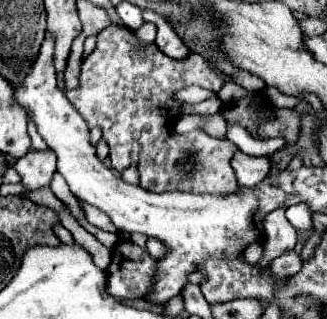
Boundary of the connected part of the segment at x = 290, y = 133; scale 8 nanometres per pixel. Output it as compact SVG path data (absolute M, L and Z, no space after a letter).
M276 109L276 119L262 125L266 137L284 137L286 143L294 143L298 137L298 113L292 109Z

